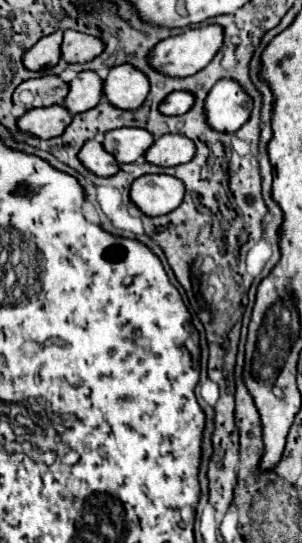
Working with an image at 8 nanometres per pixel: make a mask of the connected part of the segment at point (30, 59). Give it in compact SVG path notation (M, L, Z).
M62 30L38 40L30 50L24 54L24 66L28 70L42 70L48 66L56 66L62 58Z

